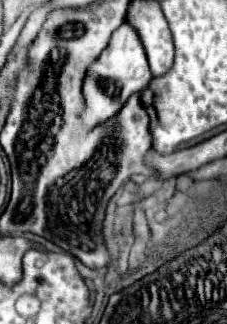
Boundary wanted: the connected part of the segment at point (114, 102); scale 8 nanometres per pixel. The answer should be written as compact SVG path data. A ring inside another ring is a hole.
M122 23L108 43L108 47L100 53L100 57L88 67L86 79L82 83L82 97L84 97L84 111L80 115L82 129L92 131L94 127L106 123L118 111L124 107L126 99L134 93L138 93L148 81L152 79L148 59L144 53L144 47L136 35L136 31L130 27L130 23Z

